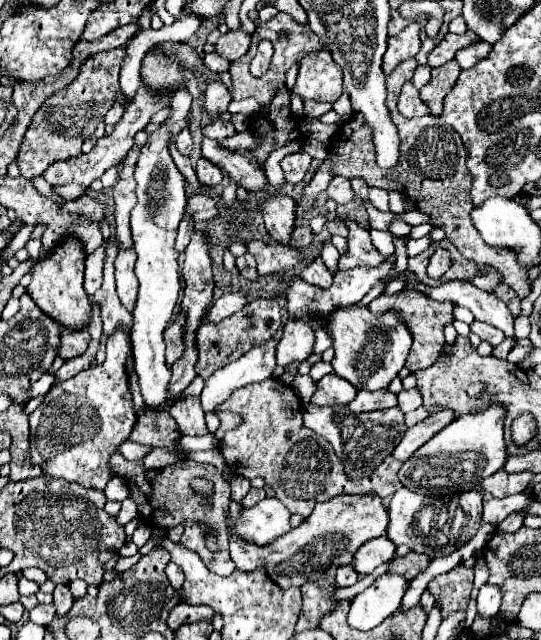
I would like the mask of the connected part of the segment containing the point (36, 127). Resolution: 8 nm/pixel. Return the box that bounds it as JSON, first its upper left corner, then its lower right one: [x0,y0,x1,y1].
[17,48,127,176]

